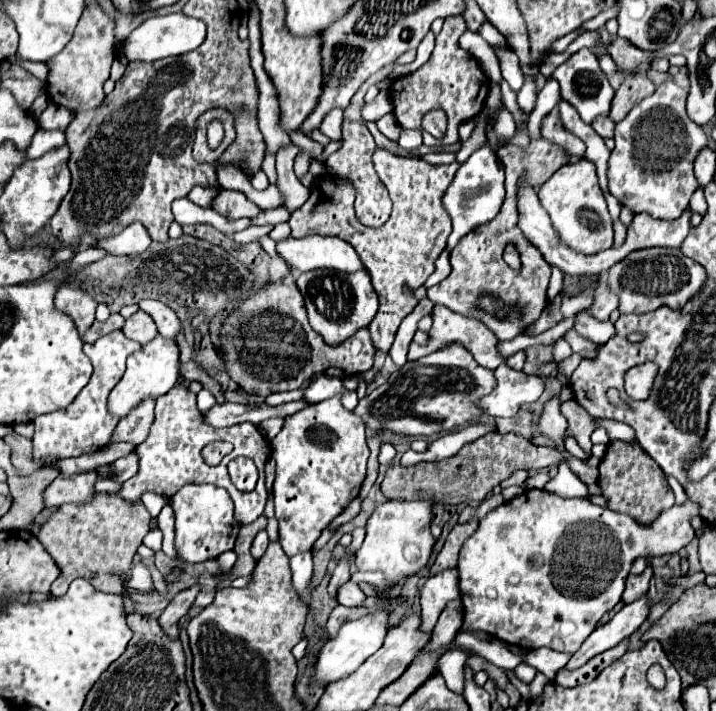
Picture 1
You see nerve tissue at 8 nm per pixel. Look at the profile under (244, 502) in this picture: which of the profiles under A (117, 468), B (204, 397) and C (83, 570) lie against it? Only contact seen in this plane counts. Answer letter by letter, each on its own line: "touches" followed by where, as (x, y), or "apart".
A: touches (137, 468)
B: touches (197, 405)
C: touches (127, 502)

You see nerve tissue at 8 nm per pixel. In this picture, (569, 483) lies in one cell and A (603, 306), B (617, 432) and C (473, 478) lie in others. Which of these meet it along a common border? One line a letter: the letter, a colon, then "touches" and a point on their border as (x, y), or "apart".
A: apart
B: apart
C: touches (572, 470)

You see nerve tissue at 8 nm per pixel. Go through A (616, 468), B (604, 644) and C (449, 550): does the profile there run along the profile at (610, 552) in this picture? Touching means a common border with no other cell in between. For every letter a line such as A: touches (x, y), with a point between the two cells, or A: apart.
A: touches (634, 518)
B: touches (585, 639)
C: touches (464, 542)

